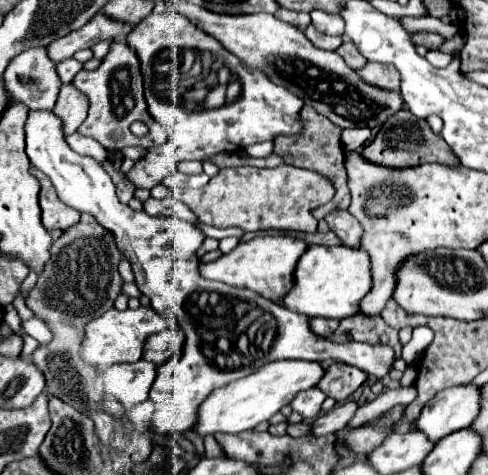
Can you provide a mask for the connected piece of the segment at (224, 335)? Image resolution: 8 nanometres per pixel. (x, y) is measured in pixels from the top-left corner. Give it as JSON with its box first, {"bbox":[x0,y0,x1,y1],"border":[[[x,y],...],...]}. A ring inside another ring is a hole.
{"bbox":[25,110,393,434],"border":[[[51,110],[29,112],[25,142],[31,164],[51,178],[59,200],[79,212],[93,214],[101,226],[115,234],[119,250],[125,252],[125,258],[131,262],[139,292],[151,300],[157,314],[179,320],[181,330],[185,330],[183,356],[159,366],[149,398],[123,414],[135,426],[143,424],[159,434],[191,430],[199,422],[197,410],[201,402],[213,390],[249,376],[263,364],[275,360],[323,362],[333,358],[357,366],[377,378],[387,376],[393,368],[391,346],[371,346],[363,342],[333,344],[329,338],[317,336],[311,330],[307,316],[291,312],[253,290],[205,280],[199,274],[199,262],[195,258],[195,250],[205,236],[197,232],[193,224],[183,220],[153,218],[143,210],[133,212],[129,206],[121,204],[115,196],[111,176],[97,160],[81,156],[69,148],[61,130],[61,118]]]}

